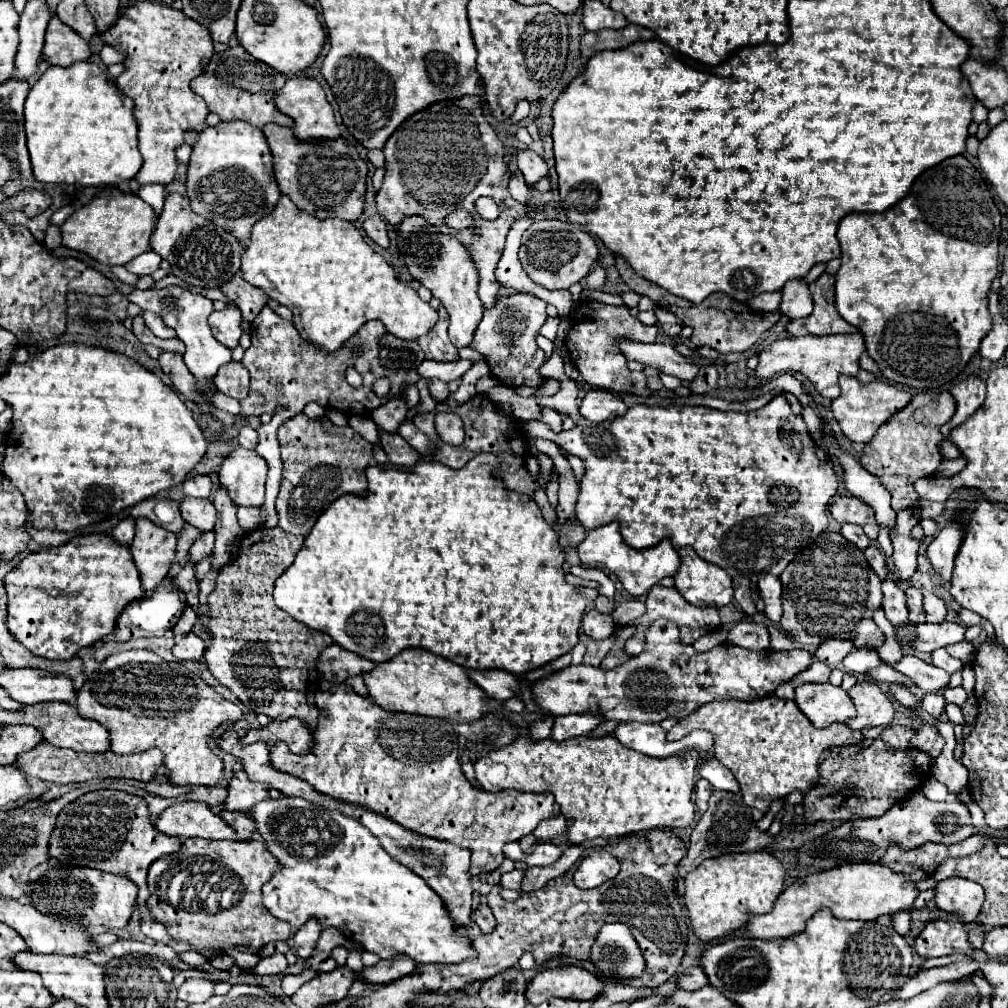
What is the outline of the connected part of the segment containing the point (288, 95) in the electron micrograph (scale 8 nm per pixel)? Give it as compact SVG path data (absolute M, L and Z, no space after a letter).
M291 77L283 89L277 93L275 103L279 107L279 111L283 111L285 115L293 117L295 121L295 135L301 141L315 141L315 139L335 139L341 135L339 125L335 123L335 113L333 107L327 101L327 95L323 91L323 87L319 85L319 81L309 79L309 77Z

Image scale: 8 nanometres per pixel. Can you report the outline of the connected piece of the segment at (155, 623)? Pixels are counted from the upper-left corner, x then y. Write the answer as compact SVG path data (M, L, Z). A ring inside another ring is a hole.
M167 575L167 579L145 599L135 599L131 601L119 615L119 623L113 631L113 635L119 641L127 641L127 639L137 639L137 637L163 637L169 629L175 627L175 623L179 621L183 609L185 609L185 601L183 595L171 587L169 583L171 575Z

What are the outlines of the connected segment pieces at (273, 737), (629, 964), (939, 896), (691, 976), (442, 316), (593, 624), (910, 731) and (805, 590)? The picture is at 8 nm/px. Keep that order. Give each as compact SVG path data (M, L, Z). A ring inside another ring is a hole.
M287 719L287 721L271 721L267 727L251 729L243 737L241 743L253 741L285 741L293 753L307 753L313 745L313 731L301 723L301 719Z
M605 923L595 943L591 945L589 963L595 967L595 975L603 983L623 983L625 979L633 979L643 975L645 959L637 947L637 941L631 935L631 929L623 923ZM601 931L611 931L607 937Z
M943 879L935 887L935 903L939 909L947 913L959 915L963 921L973 921L983 905L985 891L979 887L979 883L969 879Z
M691 967L683 973L679 973L677 981L679 981L679 987L687 989L687 991L697 991L697 989L709 985L709 979L707 979L707 975L703 973L701 967Z
M439 307L437 325L417 343L423 349L427 359L433 359L433 361L457 361L459 359L457 347L447 337L447 311L443 307Z
M591 609L583 615L583 631L591 639L607 639L615 629L615 621L611 615L603 615L597 609Z
M892 725L885 728L880 734L881 739L890 744L893 748L906 749L909 748L910 740L916 731L912 727L903 725Z
M825 531L809 547L799 551L781 573L783 617L781 629L803 645L821 645L827 639L847 639L855 649L879 649L885 643L883 631L875 625L873 613L881 609L881 581L863 557L863 551L841 537Z

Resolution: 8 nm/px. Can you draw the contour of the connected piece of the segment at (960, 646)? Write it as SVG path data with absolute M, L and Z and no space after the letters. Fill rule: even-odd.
M963 640L959 643L946 646L947 652L952 656L962 661L964 665L968 665L973 661L976 647L972 642Z

